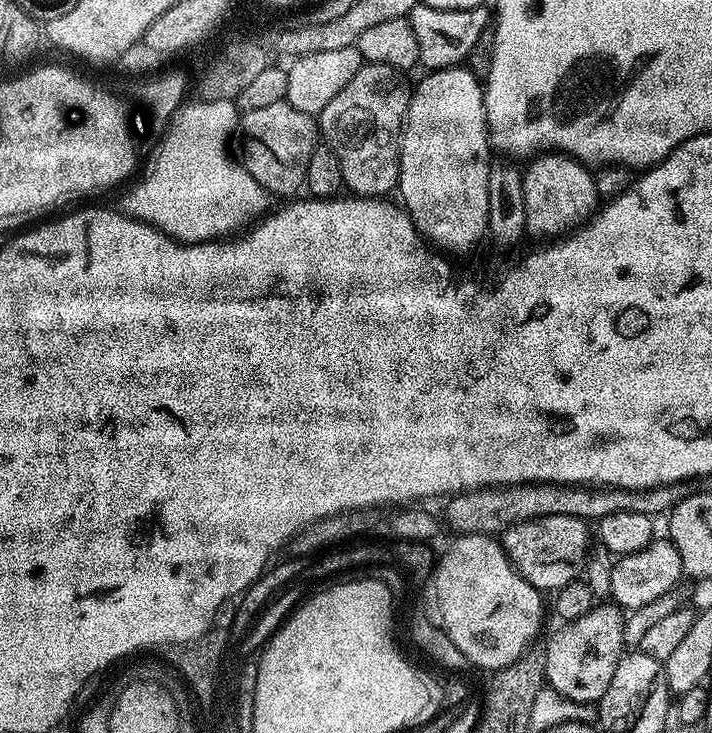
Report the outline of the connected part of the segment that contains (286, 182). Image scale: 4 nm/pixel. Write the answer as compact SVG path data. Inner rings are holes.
M287 99L270 102L270 106L258 106L258 110L244 112L238 120L238 140L240 136L240 152L246 171L262 186L264 191L273 197L292 198L299 188L305 187L306 166L310 166L310 154L314 154L318 143L318 120L311 112L298 110L289 104Z

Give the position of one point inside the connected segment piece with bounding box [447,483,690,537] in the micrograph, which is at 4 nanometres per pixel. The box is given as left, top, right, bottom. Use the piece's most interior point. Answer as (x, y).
(488, 511)

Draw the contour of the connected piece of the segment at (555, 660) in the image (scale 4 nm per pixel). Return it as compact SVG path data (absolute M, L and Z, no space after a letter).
M600 602L577 620L561 623L542 653L547 687L576 704L599 702L602 694L606 694L606 686L610 686L610 678L614 678L620 657L626 652L623 642L625 617L615 603Z

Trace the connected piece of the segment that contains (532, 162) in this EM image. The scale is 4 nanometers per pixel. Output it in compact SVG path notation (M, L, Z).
M545 150L527 161L528 168L524 173L524 197L526 198L527 231L544 238L556 238L569 230L585 223L597 211L598 193L596 190L596 177L590 171L589 165L581 164L575 156L567 152Z

